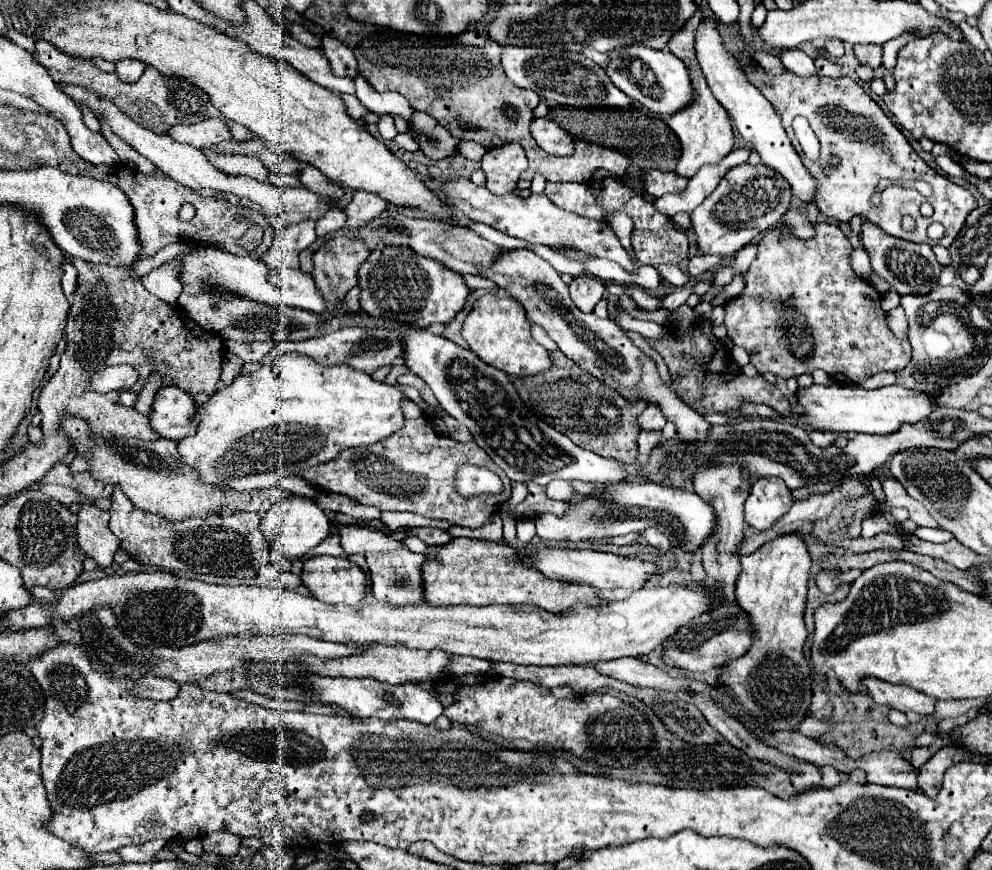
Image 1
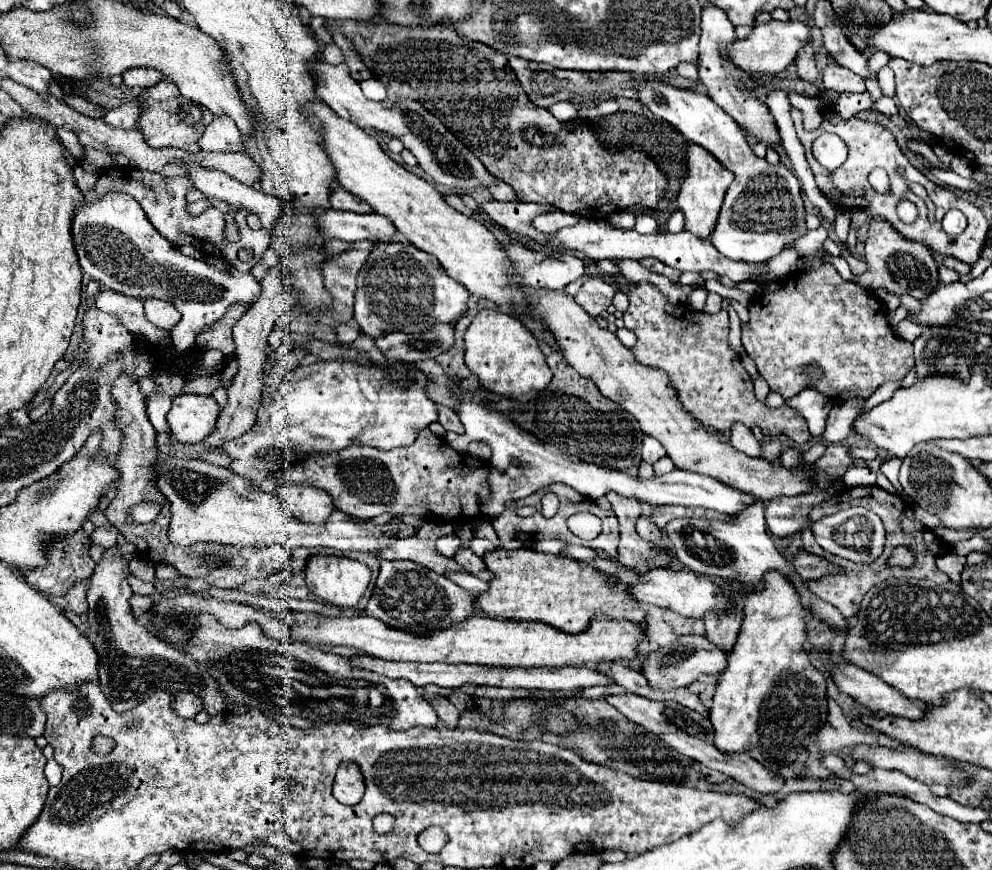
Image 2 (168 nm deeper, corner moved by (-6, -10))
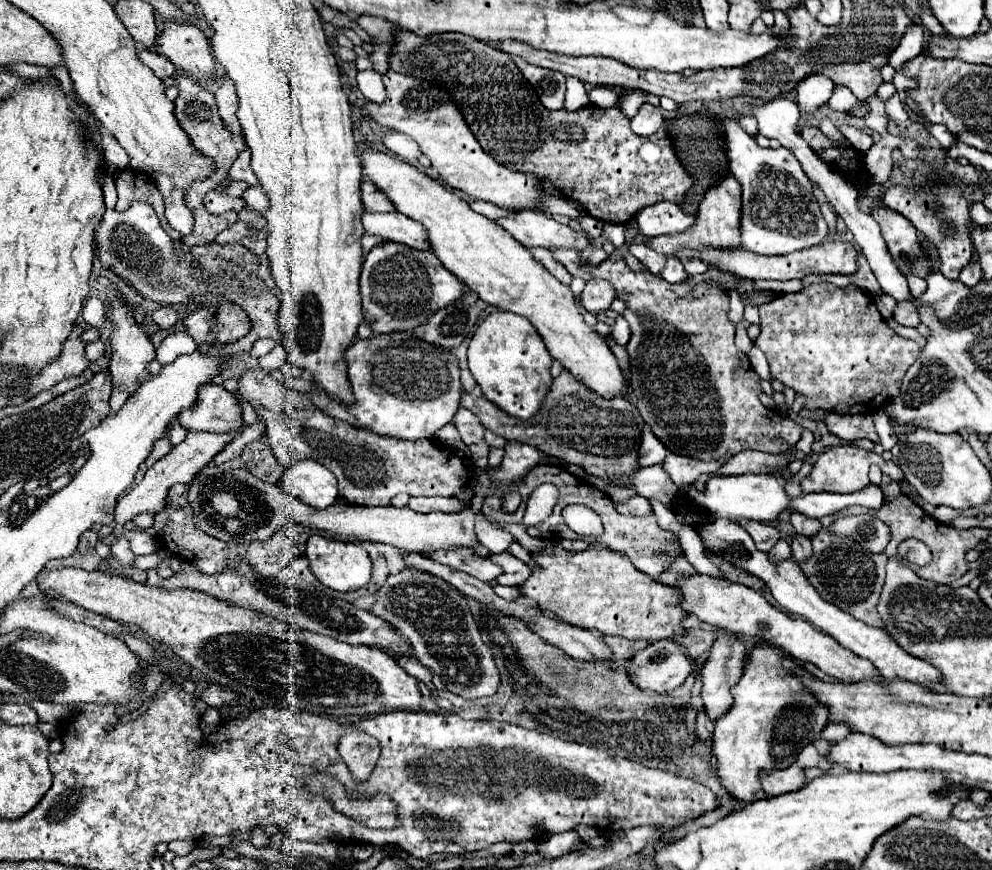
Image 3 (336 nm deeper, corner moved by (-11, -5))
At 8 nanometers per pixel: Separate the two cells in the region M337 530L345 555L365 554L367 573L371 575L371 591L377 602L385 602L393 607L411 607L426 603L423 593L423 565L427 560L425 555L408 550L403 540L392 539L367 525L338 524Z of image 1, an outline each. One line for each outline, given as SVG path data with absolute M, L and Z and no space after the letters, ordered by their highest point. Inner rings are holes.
M338 524L337 530L340 534L342 549L347 556L353 553L389 552L405 548L403 540L392 539L380 530L367 525Z
M408 548L365 554L367 573L371 575L371 591L377 602L385 602L393 607L411 607L426 603L423 593L423 565L426 560L425 555Z

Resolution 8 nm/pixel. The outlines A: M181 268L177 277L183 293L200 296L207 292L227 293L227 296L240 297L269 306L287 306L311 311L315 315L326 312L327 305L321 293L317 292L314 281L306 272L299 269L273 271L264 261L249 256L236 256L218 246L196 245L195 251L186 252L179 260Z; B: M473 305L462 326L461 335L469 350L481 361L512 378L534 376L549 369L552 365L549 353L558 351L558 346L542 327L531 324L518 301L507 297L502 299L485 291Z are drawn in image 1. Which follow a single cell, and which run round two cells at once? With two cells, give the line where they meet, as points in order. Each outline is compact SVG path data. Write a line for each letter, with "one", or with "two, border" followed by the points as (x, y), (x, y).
A: one
B: two, border (531, 324), (529, 326), (531, 336), (549, 352)

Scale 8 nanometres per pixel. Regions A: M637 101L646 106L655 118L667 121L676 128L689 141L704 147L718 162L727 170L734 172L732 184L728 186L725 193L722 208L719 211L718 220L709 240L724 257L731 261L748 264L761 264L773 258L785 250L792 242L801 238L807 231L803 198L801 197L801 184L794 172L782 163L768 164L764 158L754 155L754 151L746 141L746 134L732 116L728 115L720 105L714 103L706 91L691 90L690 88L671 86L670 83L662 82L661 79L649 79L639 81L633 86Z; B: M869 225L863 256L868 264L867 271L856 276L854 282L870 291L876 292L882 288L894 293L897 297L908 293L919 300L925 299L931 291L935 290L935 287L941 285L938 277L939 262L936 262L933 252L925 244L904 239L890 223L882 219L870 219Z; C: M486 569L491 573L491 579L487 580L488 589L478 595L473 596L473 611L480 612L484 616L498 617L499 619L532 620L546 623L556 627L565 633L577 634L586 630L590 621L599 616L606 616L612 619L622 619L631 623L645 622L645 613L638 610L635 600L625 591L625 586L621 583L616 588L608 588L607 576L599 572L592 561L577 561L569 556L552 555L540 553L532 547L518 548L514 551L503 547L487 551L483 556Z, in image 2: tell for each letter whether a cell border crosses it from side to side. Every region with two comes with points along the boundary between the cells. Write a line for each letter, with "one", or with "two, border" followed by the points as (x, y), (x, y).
A: one
B: one
C: one

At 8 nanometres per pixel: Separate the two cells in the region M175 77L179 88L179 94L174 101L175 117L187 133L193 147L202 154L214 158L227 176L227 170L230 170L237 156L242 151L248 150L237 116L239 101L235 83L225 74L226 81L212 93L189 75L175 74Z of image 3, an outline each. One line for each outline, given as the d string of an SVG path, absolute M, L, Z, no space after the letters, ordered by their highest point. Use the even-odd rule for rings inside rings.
M175 74L176 85L179 88L179 94L174 101L175 117L177 118L181 128L185 130L189 140L197 151L206 154L208 157L214 158L217 164L221 166L221 170L227 176L227 170L230 170L231 164L235 162L237 156L248 150L247 143L245 143L243 133L232 134L227 126L224 125L222 118L220 118L218 107L215 101L214 93L208 92L204 86L200 86L189 75Z
M226 74L225 79L226 81L214 92L218 112L224 125L232 134L241 134L242 128L237 116L239 101L235 83Z

